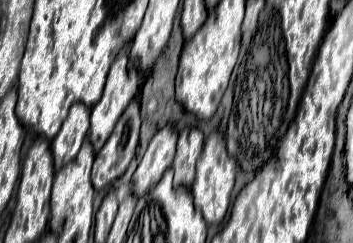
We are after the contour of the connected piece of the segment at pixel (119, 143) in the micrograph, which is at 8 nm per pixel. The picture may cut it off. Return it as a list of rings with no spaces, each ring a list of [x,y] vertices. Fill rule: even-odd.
[[[134,99],[120,115],[104,147],[96,153],[92,165],[92,185],[96,191],[110,185],[128,169],[136,151],[138,131],[140,131],[140,105]]]

